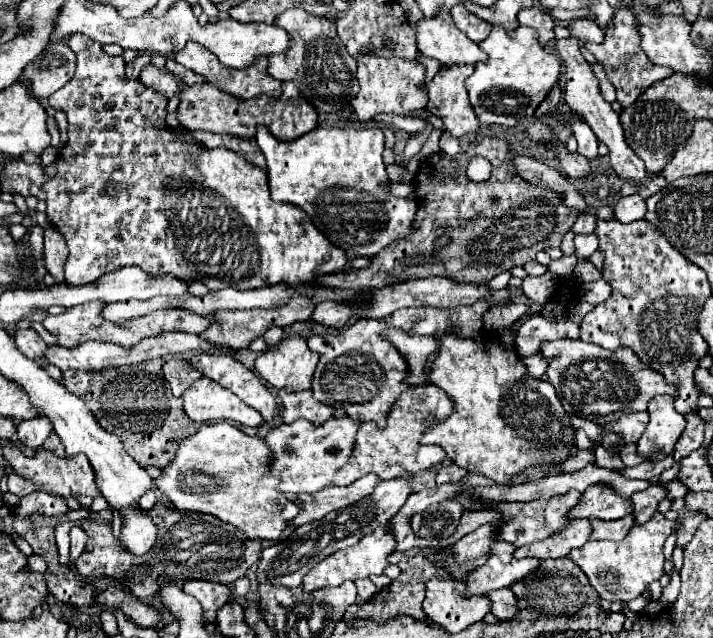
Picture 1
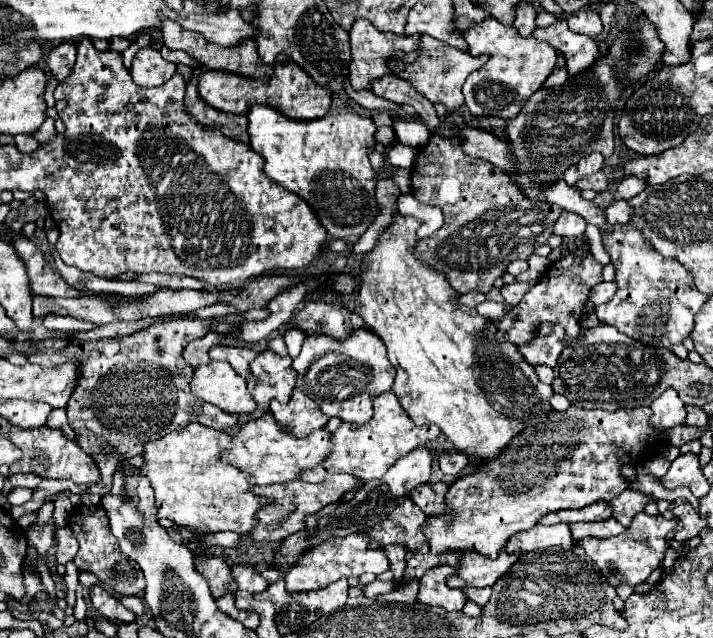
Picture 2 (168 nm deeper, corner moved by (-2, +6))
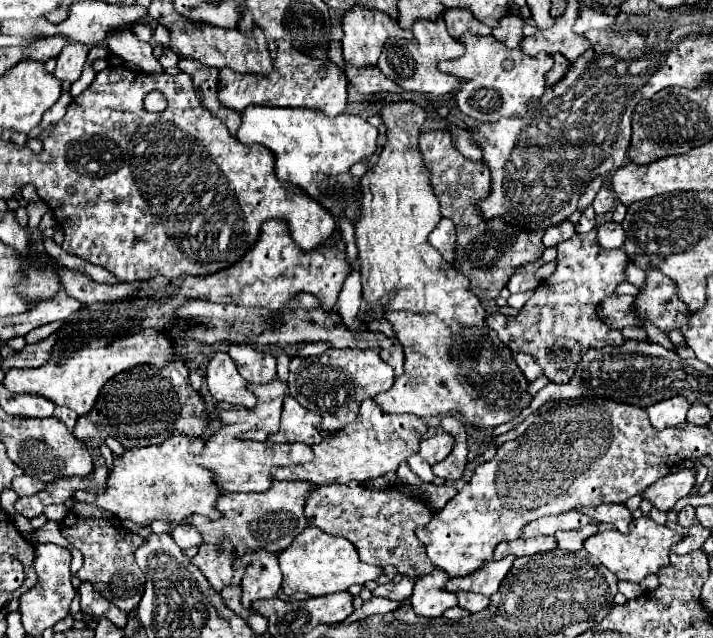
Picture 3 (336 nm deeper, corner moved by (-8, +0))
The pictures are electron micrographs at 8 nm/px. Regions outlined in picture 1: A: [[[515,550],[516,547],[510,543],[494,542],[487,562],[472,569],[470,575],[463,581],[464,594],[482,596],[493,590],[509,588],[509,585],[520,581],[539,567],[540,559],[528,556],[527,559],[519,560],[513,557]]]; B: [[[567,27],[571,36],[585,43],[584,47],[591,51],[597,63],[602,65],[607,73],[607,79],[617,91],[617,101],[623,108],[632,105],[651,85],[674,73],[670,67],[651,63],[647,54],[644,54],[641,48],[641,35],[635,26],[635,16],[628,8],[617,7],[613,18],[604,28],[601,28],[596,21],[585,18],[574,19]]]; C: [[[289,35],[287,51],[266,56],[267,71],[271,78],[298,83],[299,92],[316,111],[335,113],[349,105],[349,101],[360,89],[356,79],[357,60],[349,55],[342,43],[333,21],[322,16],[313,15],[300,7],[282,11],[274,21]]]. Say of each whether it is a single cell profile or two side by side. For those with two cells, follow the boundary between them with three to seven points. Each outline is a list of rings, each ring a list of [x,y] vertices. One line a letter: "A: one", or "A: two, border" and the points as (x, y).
A: one
B: two, border (604, 28), (603, 40), (601, 42), (588, 41), (585, 44)
C: one

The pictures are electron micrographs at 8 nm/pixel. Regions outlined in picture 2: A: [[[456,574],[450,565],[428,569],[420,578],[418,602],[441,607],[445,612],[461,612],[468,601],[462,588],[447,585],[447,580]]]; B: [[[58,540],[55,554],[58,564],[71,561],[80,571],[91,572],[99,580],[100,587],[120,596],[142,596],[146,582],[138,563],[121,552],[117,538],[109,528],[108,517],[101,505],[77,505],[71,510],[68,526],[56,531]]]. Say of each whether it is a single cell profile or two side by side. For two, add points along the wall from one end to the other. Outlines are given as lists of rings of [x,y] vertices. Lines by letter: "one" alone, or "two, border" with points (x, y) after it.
A: one
B: two, border (68, 525), (78, 542), (77, 552), (72, 558), (73, 560)

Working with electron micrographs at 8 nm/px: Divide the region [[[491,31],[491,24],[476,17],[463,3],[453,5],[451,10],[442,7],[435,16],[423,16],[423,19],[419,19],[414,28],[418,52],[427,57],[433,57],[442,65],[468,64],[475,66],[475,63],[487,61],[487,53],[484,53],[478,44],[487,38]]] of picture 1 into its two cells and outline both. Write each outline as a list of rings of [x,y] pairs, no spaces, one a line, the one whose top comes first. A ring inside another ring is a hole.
[[[457,3],[451,7],[451,15],[455,26],[467,34],[471,41],[479,44],[487,35],[491,33],[492,26],[487,21],[476,17],[471,13],[463,3]]]
[[[442,7],[435,16],[423,16],[414,28],[419,53],[433,57],[442,65],[485,62],[487,53],[455,26],[450,10]]]

